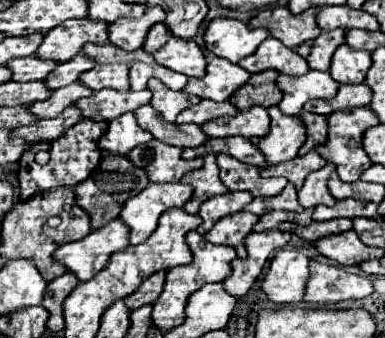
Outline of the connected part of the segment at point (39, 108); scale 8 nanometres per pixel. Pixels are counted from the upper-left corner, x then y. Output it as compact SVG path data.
M74 81L74 85L66 85L62 89L52 91L52 95L46 101L36 101L34 105L30 105L30 111L44 119L44 117L58 117L68 105L74 105L80 97L90 97L94 91L86 85L82 85L80 81Z

